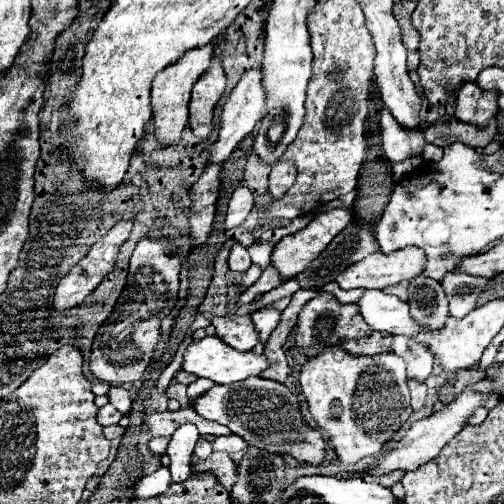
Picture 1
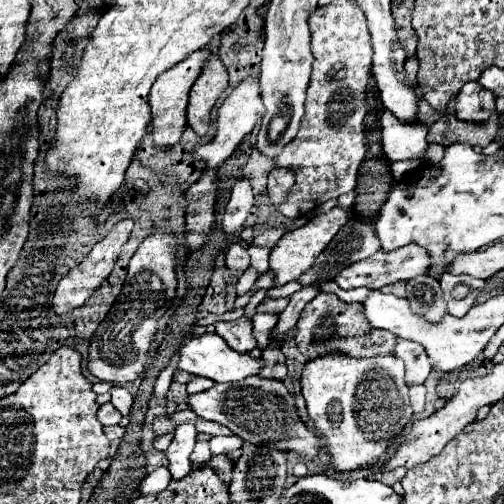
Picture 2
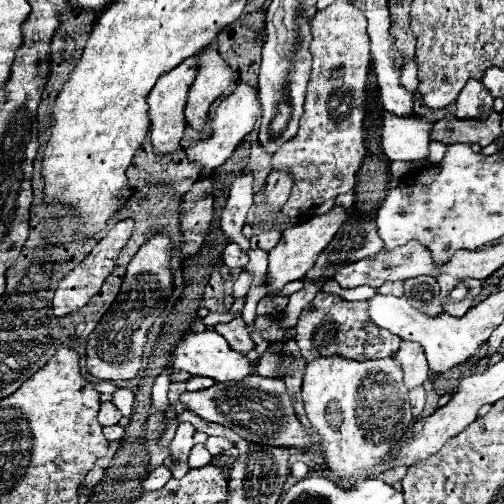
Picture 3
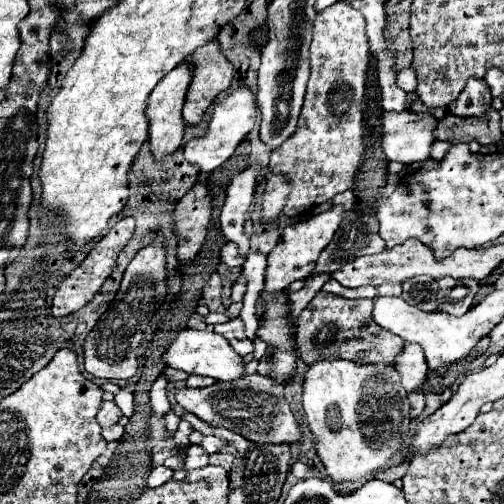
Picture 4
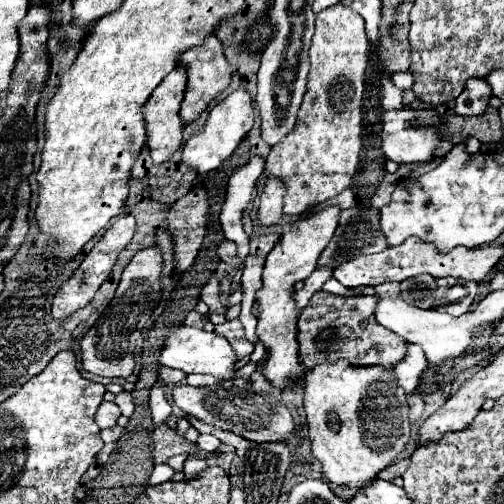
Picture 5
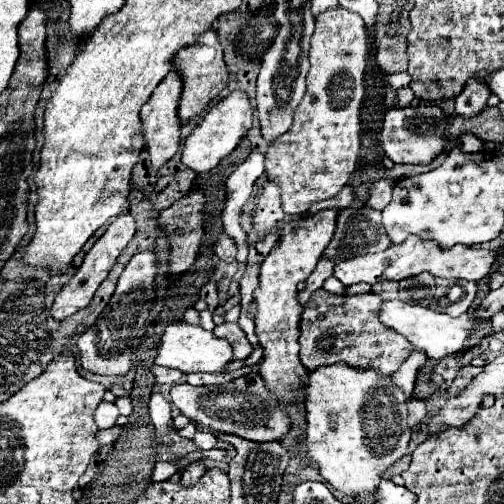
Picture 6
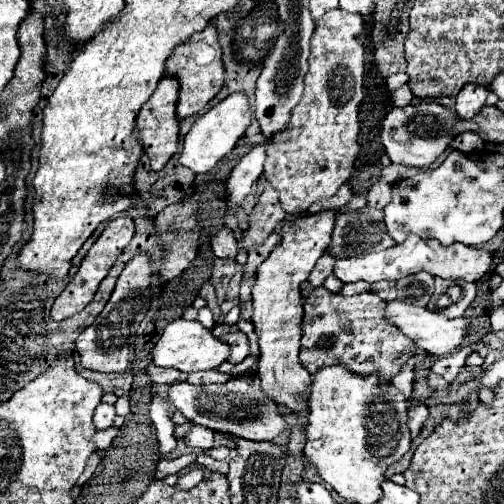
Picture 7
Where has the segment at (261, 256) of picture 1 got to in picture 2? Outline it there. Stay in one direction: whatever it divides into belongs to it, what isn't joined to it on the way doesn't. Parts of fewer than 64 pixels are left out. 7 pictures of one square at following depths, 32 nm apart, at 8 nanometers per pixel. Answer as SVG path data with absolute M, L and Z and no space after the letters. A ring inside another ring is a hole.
M250 246L248 248L250 256L252 256L252 268L256 268L260 274L268 270L268 256L270 256L270 248L266 246Z

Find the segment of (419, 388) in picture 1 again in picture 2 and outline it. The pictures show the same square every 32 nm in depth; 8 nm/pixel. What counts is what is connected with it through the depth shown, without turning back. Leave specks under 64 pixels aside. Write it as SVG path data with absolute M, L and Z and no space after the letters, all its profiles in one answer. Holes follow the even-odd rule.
M410 386L410 404L414 412L422 412L424 410L424 396L426 396L426 388L420 386Z

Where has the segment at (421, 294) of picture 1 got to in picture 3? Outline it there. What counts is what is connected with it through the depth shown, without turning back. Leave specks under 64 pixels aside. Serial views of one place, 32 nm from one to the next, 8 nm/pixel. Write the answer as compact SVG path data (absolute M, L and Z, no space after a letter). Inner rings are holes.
M416 276L404 282L406 298L410 306L420 310L426 316L440 316L444 314L444 306L440 302L440 286L432 276Z

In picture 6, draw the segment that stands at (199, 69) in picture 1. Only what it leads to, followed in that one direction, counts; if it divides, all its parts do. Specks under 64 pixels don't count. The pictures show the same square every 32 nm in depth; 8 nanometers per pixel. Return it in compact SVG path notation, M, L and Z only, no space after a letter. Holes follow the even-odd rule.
M170 72L152 92L150 100L142 106L142 124L144 124L144 138L146 138L146 150L152 158L152 166L160 168L164 162L168 162L180 146L180 128L182 120L178 118L178 104L180 104L180 94L182 94L182 74L180 72Z

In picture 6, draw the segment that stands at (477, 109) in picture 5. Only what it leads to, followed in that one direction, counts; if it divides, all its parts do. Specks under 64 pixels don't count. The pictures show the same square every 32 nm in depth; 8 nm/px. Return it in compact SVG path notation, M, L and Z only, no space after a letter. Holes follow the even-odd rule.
M468 80L462 94L456 98L456 114L458 116L476 116L486 108L486 100L490 98L490 88L486 82Z

